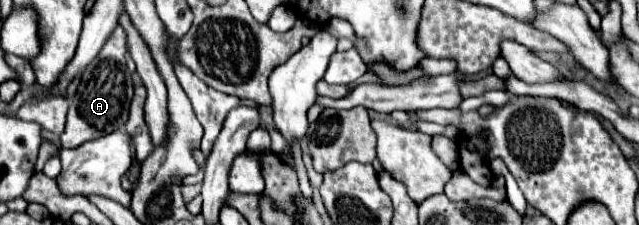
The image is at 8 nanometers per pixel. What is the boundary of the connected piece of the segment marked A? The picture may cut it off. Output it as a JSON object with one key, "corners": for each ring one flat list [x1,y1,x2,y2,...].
{"corners":[[118,25,106,40,104,48,98,52,98,56,88,64,88,68,82,74,82,82,76,90,76,96,70,102,66,130,60,136,62,148,78,148,88,140,106,136,126,124,132,100,132,80,124,56,126,56,124,30]]}

